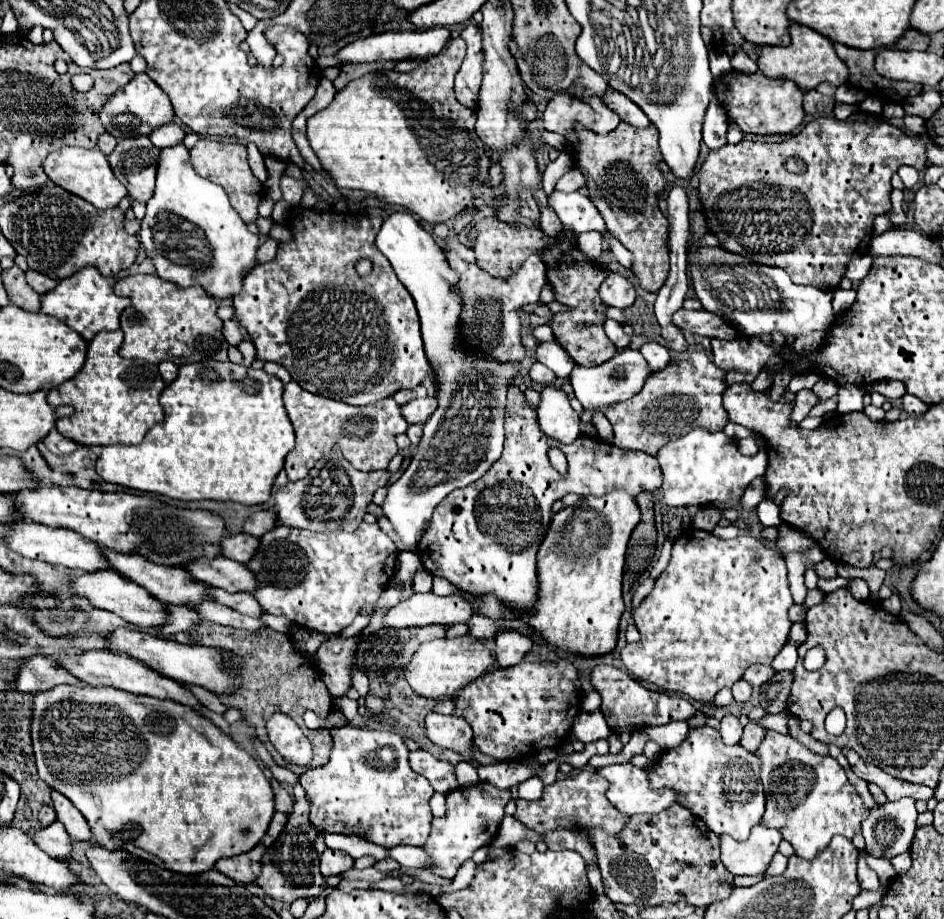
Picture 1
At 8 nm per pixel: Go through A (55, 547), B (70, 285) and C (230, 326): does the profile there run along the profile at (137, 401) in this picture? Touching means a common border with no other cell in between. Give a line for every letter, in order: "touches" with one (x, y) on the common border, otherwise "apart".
A: apart
B: touches (103, 330)
C: apart

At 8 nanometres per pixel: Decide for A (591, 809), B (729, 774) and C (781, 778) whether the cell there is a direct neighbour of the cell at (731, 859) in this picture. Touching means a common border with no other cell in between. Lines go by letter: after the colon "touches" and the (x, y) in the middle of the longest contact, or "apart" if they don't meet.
A: apart
B: touches (739, 840)
C: touches (774, 828)

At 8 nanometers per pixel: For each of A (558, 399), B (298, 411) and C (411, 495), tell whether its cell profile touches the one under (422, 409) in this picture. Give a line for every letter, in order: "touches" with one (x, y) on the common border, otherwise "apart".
A: apart
B: touches (403, 416)
C: touches (433, 412)

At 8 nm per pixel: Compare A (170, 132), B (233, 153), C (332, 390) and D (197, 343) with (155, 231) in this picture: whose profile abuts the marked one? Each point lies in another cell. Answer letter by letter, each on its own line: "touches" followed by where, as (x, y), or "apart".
A: touches (172, 145)
B: touches (219, 185)
C: touches (242, 281)
D: touches (188, 286)

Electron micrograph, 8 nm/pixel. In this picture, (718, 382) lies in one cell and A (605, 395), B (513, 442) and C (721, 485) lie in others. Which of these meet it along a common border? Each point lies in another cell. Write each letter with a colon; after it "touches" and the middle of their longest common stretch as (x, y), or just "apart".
A: touches (631, 396)
B: touches (633, 450)
C: touches (687, 434)

